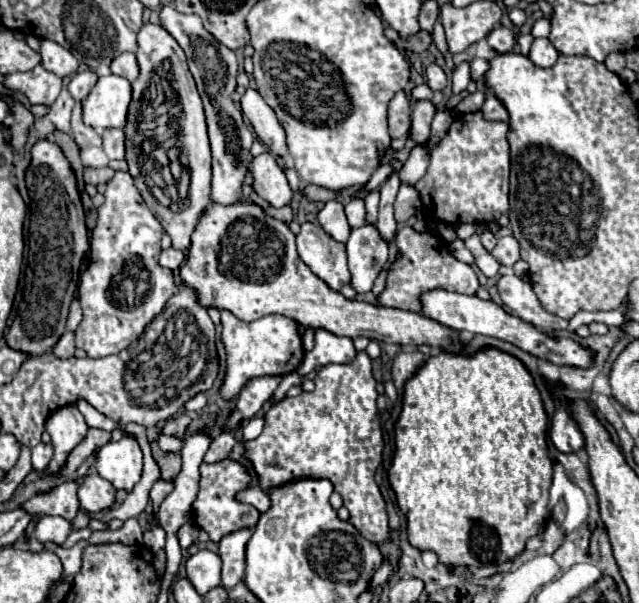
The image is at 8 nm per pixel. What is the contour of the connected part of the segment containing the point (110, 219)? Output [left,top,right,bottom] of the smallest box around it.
[76,171,178,359]

